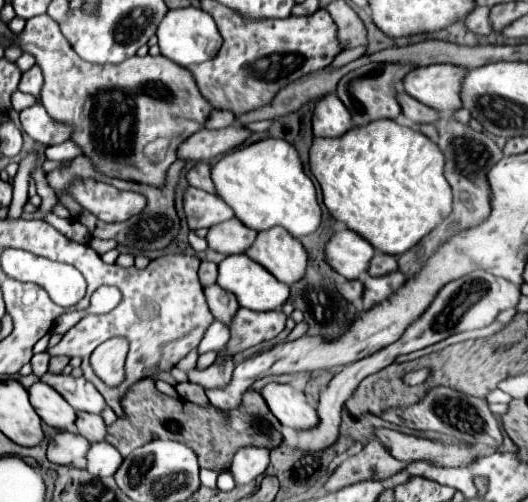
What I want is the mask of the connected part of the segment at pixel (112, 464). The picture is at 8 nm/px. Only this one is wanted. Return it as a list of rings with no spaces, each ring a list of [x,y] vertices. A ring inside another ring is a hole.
[[[95,442],[87,452],[87,472],[93,476],[113,476],[121,464],[121,454],[109,442]]]

